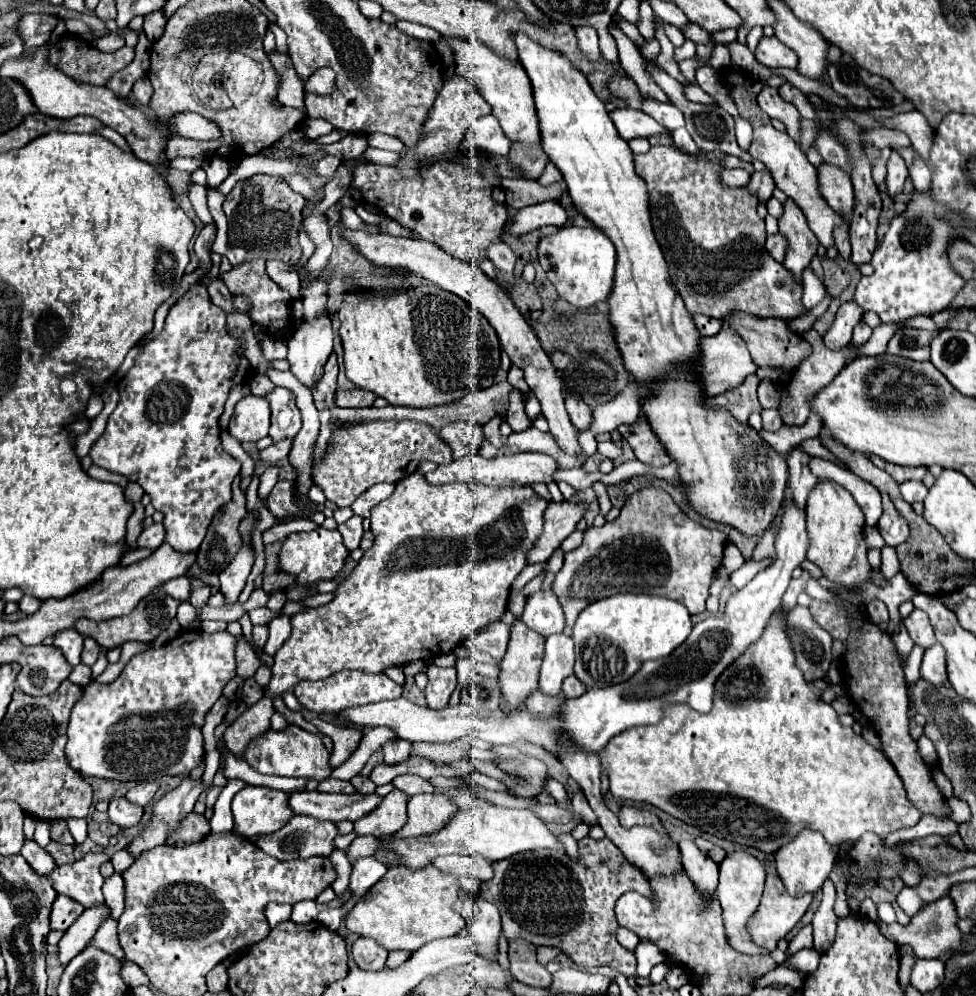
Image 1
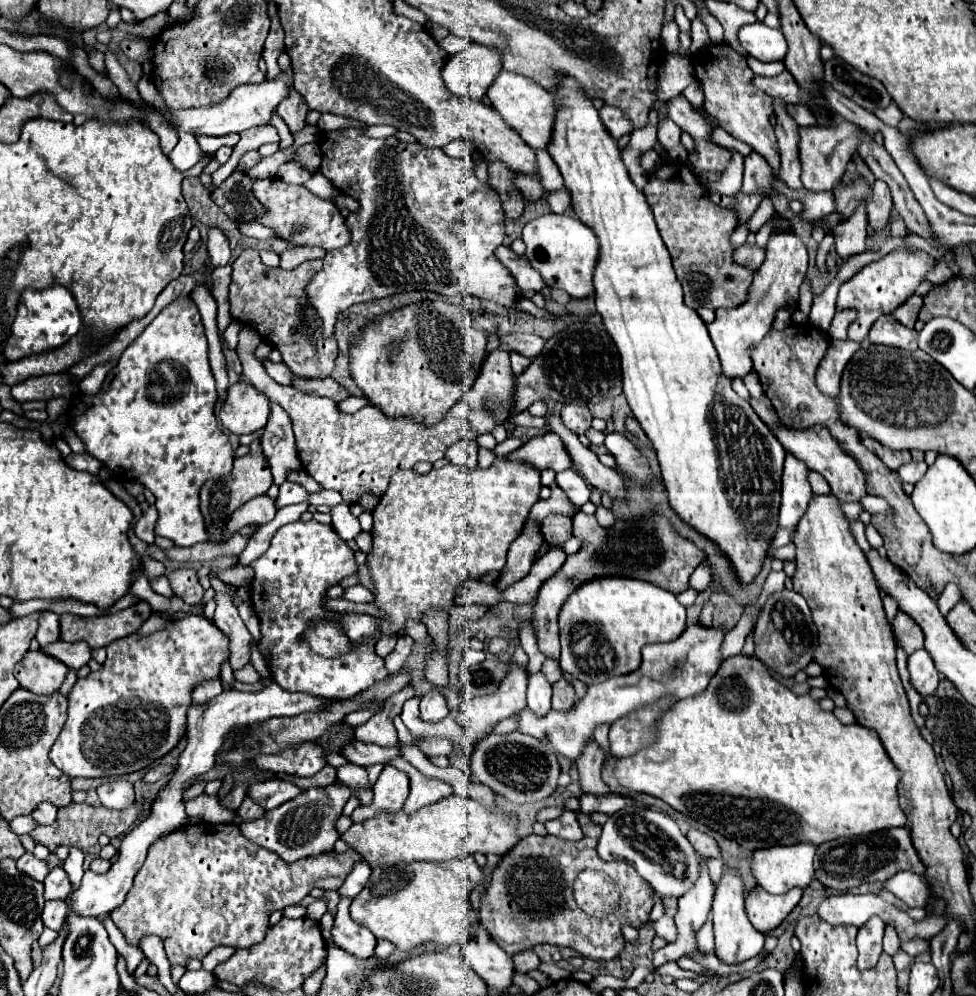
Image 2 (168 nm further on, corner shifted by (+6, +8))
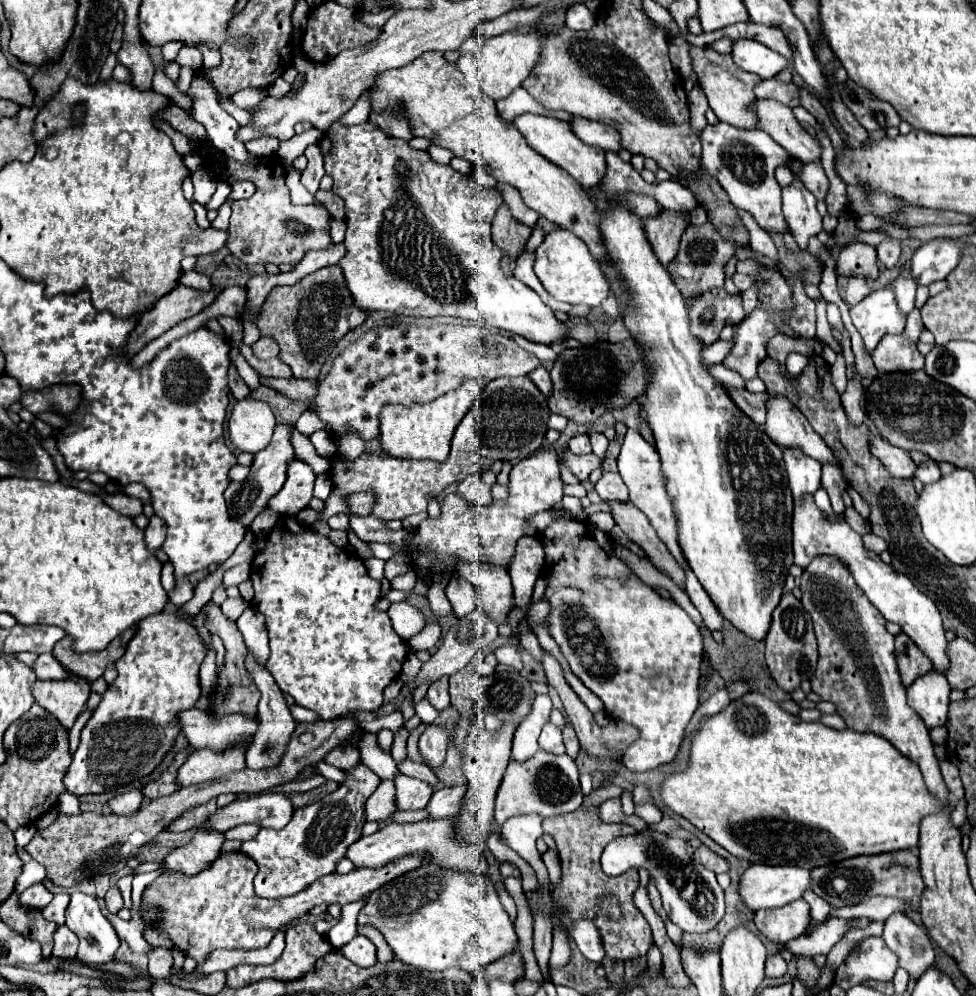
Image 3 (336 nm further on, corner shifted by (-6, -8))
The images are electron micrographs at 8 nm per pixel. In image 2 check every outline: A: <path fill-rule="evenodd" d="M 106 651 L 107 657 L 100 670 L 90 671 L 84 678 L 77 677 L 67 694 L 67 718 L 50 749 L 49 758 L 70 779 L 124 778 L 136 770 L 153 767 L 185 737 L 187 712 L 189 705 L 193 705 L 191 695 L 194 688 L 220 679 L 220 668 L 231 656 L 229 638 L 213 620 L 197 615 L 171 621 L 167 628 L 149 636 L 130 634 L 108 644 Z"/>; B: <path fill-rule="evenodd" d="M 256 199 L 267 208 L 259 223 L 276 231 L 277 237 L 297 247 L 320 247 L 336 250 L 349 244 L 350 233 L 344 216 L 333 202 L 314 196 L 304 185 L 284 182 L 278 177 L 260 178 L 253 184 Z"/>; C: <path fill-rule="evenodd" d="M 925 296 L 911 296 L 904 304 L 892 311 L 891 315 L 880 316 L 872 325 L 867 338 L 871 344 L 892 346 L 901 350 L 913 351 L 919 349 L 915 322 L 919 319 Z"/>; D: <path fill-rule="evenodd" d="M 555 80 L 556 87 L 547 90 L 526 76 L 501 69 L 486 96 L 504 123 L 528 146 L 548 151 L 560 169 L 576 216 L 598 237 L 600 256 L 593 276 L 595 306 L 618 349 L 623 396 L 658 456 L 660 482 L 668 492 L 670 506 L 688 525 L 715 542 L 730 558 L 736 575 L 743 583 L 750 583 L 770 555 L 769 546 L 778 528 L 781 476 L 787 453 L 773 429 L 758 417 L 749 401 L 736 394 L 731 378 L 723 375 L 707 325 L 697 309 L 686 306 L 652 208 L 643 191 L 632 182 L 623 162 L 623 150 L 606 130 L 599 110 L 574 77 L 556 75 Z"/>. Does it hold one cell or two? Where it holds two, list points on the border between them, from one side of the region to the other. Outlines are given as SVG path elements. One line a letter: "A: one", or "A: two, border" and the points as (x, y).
A: one
B: one
C: two, border (891, 315), (901, 323), (913, 327)
D: two, border (550, 90), (555, 109), (550, 137), (545, 148)

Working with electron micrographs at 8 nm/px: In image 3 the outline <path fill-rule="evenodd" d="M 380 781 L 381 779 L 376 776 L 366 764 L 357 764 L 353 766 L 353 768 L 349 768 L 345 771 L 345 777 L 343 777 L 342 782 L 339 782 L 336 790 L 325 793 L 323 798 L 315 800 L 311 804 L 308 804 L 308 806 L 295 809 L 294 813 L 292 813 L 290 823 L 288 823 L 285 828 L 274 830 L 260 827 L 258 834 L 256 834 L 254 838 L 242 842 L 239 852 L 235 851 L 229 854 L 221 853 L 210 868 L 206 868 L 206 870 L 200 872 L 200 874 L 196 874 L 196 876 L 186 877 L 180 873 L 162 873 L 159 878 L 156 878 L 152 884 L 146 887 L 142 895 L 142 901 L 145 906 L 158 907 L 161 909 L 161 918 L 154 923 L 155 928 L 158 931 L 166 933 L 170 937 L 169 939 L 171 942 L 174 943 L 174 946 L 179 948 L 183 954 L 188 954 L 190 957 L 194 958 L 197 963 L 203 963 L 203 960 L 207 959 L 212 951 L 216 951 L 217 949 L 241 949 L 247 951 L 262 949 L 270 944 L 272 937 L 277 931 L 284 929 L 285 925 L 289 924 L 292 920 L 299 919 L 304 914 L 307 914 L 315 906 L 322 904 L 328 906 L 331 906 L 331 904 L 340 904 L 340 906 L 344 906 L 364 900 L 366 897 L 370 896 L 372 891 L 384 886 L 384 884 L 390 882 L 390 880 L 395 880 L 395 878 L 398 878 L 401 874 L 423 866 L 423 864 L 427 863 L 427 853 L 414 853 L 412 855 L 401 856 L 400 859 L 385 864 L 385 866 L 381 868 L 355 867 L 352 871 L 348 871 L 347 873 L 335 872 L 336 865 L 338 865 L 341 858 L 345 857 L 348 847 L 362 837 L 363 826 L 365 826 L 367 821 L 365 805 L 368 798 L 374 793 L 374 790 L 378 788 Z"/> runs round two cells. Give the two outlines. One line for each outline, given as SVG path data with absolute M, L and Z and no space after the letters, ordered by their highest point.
M361 763L345 771L345 777L336 790L325 793L308 806L295 809L290 823L281 830L262 828L254 838L242 842L240 852L256 862L258 872L253 881L261 898L280 899L296 895L304 888L335 871L348 847L362 837L367 821L365 805L381 779Z
M243 852L221 853L218 859L196 876L162 873L143 891L145 906L161 909L161 918L154 923L158 931L166 933L174 946L185 955L203 963L217 949L252 951L268 946L272 937L292 920L299 919L318 905L344 906L366 899L371 892L395 880L401 874L427 863L427 853L414 853L385 864L381 868L355 867L347 873L322 876L296 895L280 899L261 898L253 886L258 867Z

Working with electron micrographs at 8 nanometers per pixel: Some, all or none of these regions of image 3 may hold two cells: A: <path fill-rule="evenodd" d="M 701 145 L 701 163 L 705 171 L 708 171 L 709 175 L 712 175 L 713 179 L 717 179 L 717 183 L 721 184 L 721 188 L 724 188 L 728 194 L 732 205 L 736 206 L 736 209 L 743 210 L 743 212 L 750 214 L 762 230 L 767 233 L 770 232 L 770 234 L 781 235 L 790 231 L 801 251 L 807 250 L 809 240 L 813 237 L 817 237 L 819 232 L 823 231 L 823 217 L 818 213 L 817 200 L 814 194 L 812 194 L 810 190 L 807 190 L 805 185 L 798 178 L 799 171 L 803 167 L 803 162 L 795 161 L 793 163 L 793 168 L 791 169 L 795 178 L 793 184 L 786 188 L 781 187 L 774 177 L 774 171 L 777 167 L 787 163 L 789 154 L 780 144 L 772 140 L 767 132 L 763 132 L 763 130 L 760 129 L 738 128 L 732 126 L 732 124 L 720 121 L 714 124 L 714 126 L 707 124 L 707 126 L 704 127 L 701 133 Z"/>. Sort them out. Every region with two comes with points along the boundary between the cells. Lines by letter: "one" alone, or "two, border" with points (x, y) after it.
A: two, border (782, 187), (780, 192), (781, 209), (789, 230)

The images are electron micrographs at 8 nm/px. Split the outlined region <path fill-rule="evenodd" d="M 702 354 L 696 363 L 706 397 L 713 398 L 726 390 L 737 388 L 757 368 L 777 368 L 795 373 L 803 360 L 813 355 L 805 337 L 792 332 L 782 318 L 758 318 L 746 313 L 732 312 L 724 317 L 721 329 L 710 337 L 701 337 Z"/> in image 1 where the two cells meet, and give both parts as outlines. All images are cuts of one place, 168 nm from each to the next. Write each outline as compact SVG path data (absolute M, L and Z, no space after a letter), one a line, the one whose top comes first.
M732 312L724 317L723 321L729 321L735 331L739 332L757 368L777 368L787 373L795 373L799 364L813 355L812 345L805 337L792 332L787 321L782 318L758 318L746 313Z
M723 321L716 335L701 337L700 344L702 354L699 362L696 363L696 370L701 375L702 389L708 398L713 398L731 388L737 388L746 377L757 372L757 366L750 357L746 342L729 321Z

